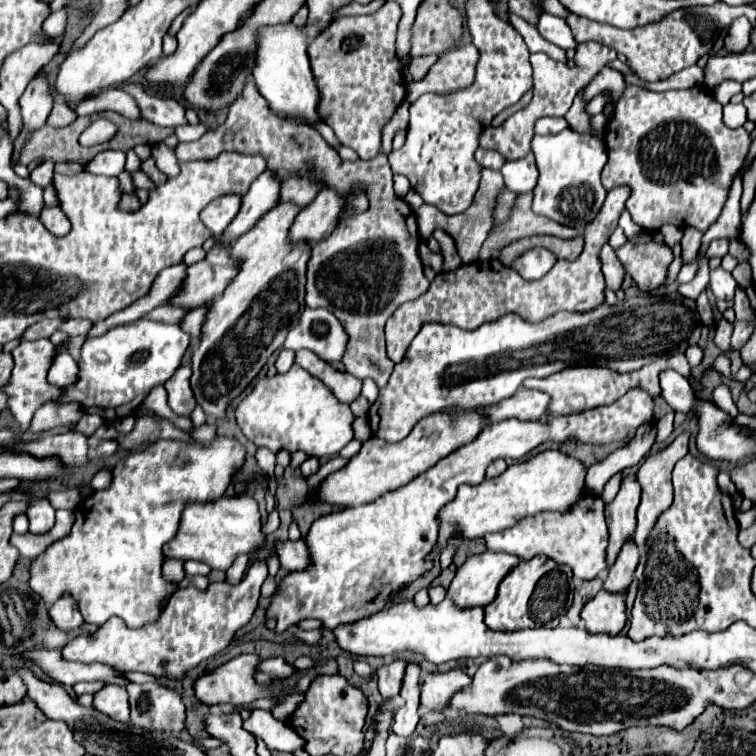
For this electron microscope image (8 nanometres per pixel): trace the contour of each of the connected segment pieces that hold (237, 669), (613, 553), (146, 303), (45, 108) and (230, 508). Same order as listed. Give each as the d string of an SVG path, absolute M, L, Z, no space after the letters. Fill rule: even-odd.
M241 654L241 656L235 656L233 660L217 666L215 670L209 670L209 672L201 672L195 682L193 682L193 690L195 690L195 696L203 702L203 704L219 704L219 702L229 702L233 706L243 706L243 704L249 704L257 698L277 698L283 694L283 690L279 692L269 692L267 686L259 686L255 680L253 680L253 674L255 674L255 668L259 664L259 656L257 654Z
M635 474L623 478L621 490L611 504L605 508L607 526L609 526L609 548L607 548L607 562L609 566L617 558L617 550L621 550L625 538L633 536L635 530L635 512L641 498L641 486Z
M181 262L177 266L171 266L171 268L165 268L161 270L161 274L155 278L153 282L153 290L151 294L147 294L145 298L141 298L141 302L135 302L135 306L129 306L117 314L111 314L105 322L97 322L93 324L93 328L89 330L87 338L91 336L99 336L99 334L105 334L105 330L117 326L117 324L129 324L129 322L135 322L143 316L147 316L153 308L157 306L165 306L183 286L183 280L187 278L187 266Z
M39 72L29 86L25 88L21 100L21 116L23 116L23 132L15 142L15 154L13 154L13 164L17 158L17 150L21 150L21 142L25 142L27 132L37 130L45 126L45 120L53 108L53 96L51 96L51 86L47 80L45 72Z
M245 494L221 496L213 502L185 504L179 520L179 530L171 542L163 546L163 556L179 560L207 562L213 570L227 570L237 554L255 556L263 550L265 536L261 534L261 514L257 500Z

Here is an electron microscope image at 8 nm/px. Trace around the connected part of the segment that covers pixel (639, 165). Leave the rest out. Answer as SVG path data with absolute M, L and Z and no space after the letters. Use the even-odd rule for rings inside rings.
M627 86L621 98L615 102L615 112L605 126L605 146L609 160L601 172L601 182L605 190L615 186L631 188L625 208L631 212L633 222L647 232L657 232L663 224L675 224L681 228L691 226L707 232L707 228L721 214L733 176L741 168L749 144L751 136L745 128L733 130L723 124L721 104L705 86L667 92L649 92L639 86Z

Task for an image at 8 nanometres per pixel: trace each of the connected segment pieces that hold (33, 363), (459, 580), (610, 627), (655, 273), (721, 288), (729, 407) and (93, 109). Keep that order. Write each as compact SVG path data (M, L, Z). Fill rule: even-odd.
M23 340L13 352L13 360L15 360L15 368L13 368L13 376L9 380L9 384L3 388L9 396L9 402L7 402L7 408L11 410L11 414L15 416L15 420L21 424L21 432L27 432L29 430L29 420L33 418L37 406L41 406L43 402L51 400L51 398L57 398L62 394L62 390L55 386L49 386L47 382L35 382L35 376L37 378L45 378L47 376L47 370L51 366L51 358L53 358L53 352L55 352L55 346L49 342L49 340L35 340L35 342L27 342Z
M481 552L469 556L457 570L449 596L457 606L487 606L495 600L499 582L515 568L521 560L505 552Z
M599 590L595 598L591 598L581 612L585 626L591 634L619 634L625 626L625 592L607 592Z
M627 242L615 250L615 256L623 264L625 272L633 278L633 284L641 290L657 288L667 274L667 266L673 260L671 248L657 242Z
M717 268L717 270L711 270L709 288L717 300L717 306L725 308L725 306L731 306L733 302L733 292L737 288L737 282L729 272L725 272L723 268Z
M717 386L713 392L713 400L715 400L715 406L721 408L729 418L737 418L739 410L737 410L735 402L731 400L731 392L727 386Z
M117 88L101 90L97 94L89 94L89 98L83 98L75 108L77 116L91 116L91 114L105 112L105 110L119 112L119 114L123 114L127 118L133 118L133 120L141 118L133 98L129 98L125 92L121 92Z

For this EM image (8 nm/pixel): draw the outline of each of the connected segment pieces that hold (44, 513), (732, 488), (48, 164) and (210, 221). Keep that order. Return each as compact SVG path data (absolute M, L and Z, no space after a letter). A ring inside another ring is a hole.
M37 498L27 508L29 516L29 532L31 534L45 534L55 524L55 508L49 504L47 498Z
M721 472L717 477L717 483L720 490L729 496L734 495L737 492L736 486L730 479L726 472Z
M45 161L39 164L30 174L31 181L42 188L52 184L54 164L52 161Z
M227 194L207 204L207 208L201 212L201 220L209 230L213 230L215 238L219 238L231 224L231 220L237 216L239 208L241 208L241 196Z

